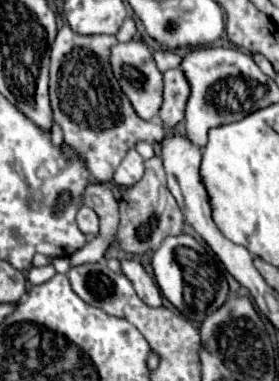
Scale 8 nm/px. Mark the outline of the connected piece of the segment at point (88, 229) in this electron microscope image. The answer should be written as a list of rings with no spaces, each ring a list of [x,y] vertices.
[[[82,206],[78,210],[78,228],[84,232],[84,234],[98,234],[98,216],[92,208],[88,206]]]

